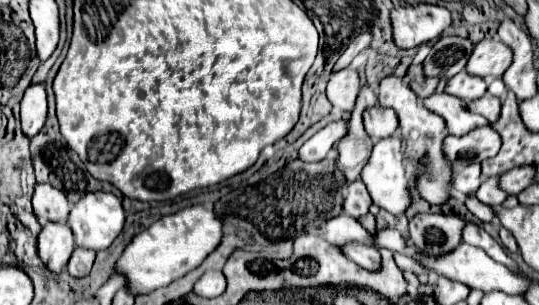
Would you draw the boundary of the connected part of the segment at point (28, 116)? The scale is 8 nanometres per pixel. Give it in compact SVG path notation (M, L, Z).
M32 84L28 86L24 98L22 98L22 110L20 110L20 128L26 138L34 138L46 122L46 92L44 84Z

